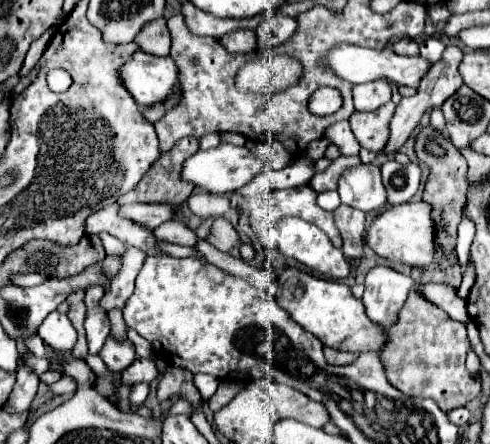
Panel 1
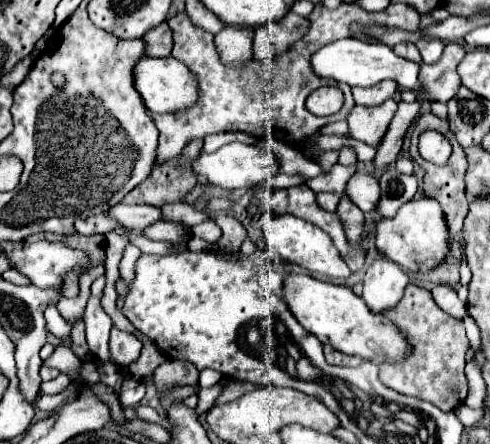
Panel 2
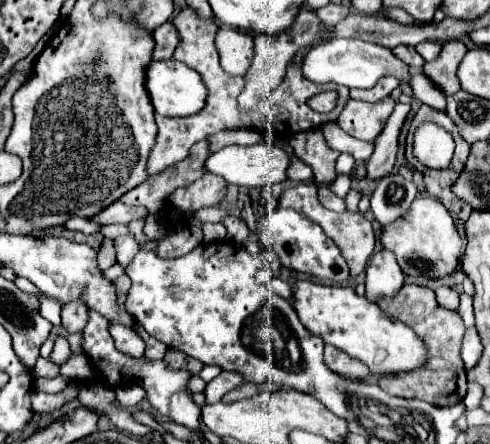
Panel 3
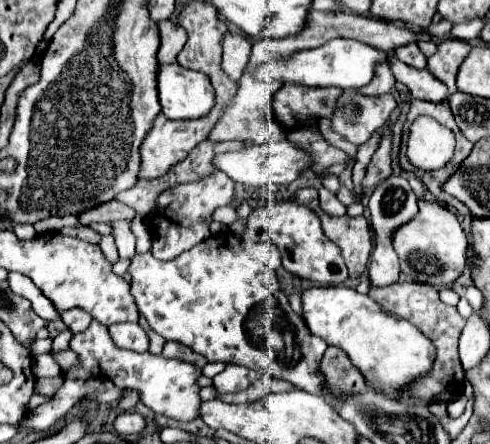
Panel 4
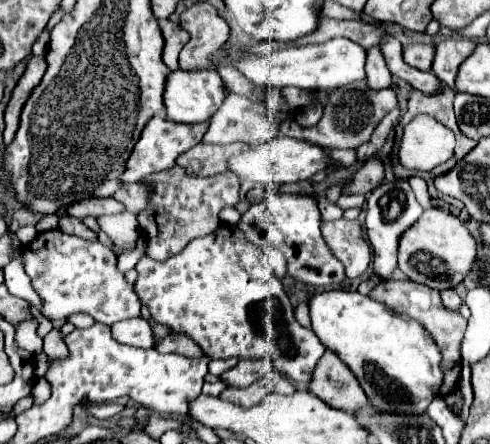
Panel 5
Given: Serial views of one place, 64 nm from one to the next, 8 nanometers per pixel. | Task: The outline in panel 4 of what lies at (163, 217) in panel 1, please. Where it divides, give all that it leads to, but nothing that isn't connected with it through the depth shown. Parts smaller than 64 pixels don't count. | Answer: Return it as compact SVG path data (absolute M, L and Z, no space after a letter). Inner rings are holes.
M118 200L98 204L78 214L78 222L84 226L88 226L90 222L112 222L112 220L122 220L122 218L134 218L134 212Z

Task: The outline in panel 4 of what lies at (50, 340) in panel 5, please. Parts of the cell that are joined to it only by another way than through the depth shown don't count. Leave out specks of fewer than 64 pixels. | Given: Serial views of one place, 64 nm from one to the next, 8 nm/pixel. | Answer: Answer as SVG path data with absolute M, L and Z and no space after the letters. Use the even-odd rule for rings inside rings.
M50 350L50 354L52 354L58 365L60 365L62 372L66 372L66 370L70 370L70 368L74 368L78 364L76 353L72 350L62 350L61 352Z

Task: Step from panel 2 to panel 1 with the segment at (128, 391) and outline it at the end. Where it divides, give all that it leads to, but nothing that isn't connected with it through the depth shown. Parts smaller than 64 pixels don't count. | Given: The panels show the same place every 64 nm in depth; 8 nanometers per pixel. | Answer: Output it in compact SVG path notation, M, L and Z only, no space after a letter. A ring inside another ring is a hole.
M132 384L130 386L130 406L140 406L148 396L148 384Z

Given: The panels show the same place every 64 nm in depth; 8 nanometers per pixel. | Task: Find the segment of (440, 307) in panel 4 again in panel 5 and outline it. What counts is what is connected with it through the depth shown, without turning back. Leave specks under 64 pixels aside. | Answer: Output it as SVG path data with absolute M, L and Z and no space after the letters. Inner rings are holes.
M384 280L374 290L370 290L368 296L372 300L378 300L378 302L388 304L388 308L392 308L394 312L406 314L406 316L418 320L420 324L424 324L424 328L432 334L434 342L438 344L438 348L442 352L442 368L444 370L450 368L450 378L454 378L454 384L458 382L460 342L464 338L466 320L460 314L454 314L454 312L444 310L442 304L440 304L440 294L438 292L432 292L432 288L424 288L424 284L416 284L412 280Z

